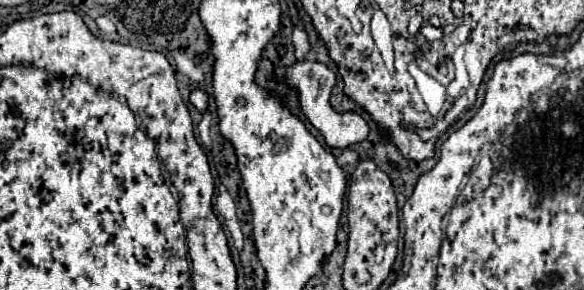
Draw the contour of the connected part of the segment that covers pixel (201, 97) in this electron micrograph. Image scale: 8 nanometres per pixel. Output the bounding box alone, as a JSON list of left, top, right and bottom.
[189,88,209,114]

